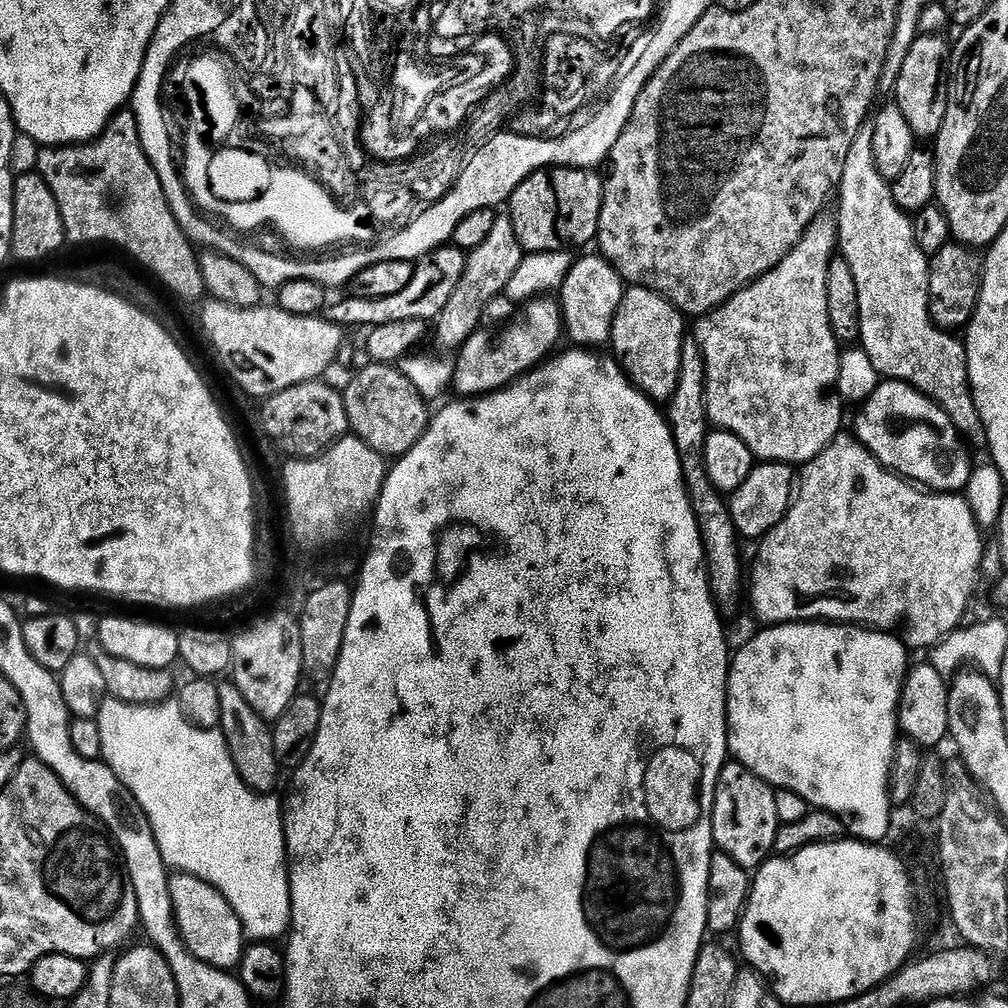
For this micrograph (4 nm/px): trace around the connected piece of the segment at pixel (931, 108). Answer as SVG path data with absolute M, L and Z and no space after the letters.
M924 36L914 42L910 54L906 54L906 62L902 62L902 74L898 74L894 95L896 95L895 111L902 114L913 136L917 141L935 141L942 130L942 122L946 118L948 93L940 83L944 80L944 46L934 36Z

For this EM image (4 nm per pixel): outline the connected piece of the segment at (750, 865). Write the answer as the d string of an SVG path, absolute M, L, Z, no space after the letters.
M735 762L724 765L720 771L720 781L712 803L712 842L718 849L719 855L728 857L732 863L745 870L759 870L773 855L776 847L776 835L782 826L780 808L776 805L777 793L763 780L757 780L751 772L740 767Z

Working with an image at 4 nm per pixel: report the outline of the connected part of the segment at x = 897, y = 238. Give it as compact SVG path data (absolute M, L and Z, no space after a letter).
M871 123L860 127L846 154L839 196L836 239L839 255L850 266L854 286L858 288L859 347L880 378L908 384L928 397L948 415L952 427L967 443L969 440L974 447L983 449L984 424L976 413L972 387L968 385L968 359L963 343L932 323L928 310L930 260L916 245L912 220L892 201L891 187L876 168Z

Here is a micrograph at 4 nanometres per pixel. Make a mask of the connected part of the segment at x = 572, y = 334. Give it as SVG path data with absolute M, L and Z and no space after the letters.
M593 254L584 256L577 264L573 263L565 274L564 282L558 289L558 303L561 309L562 328L565 337L576 346L588 348L590 346L607 345L611 339L613 320L618 306L624 300L626 286L616 272L607 264L603 256Z

